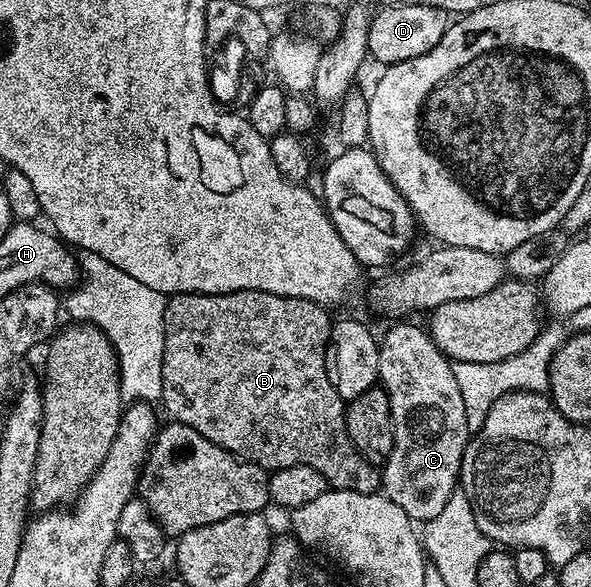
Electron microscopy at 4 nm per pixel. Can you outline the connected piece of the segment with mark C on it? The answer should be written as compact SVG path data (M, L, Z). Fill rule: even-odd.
M393 323L385 334L379 337L379 385L389 397L390 415L393 420L394 449L386 459L381 483L384 496L389 497L415 523L435 519L447 499L459 487L461 464L465 448L469 446L471 430L465 421L463 395L459 395L459 383L455 383L453 362L439 351L432 337L424 328L409 323Z

